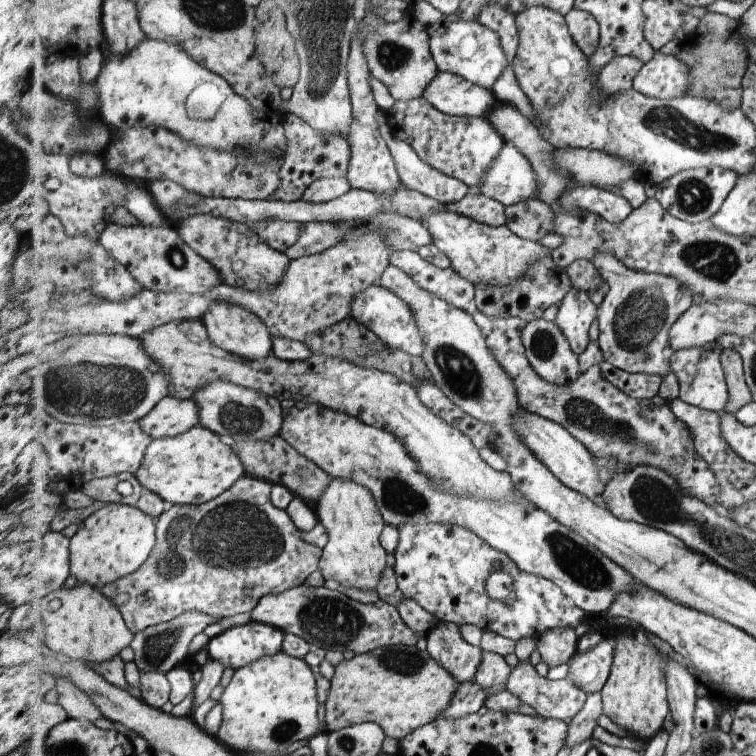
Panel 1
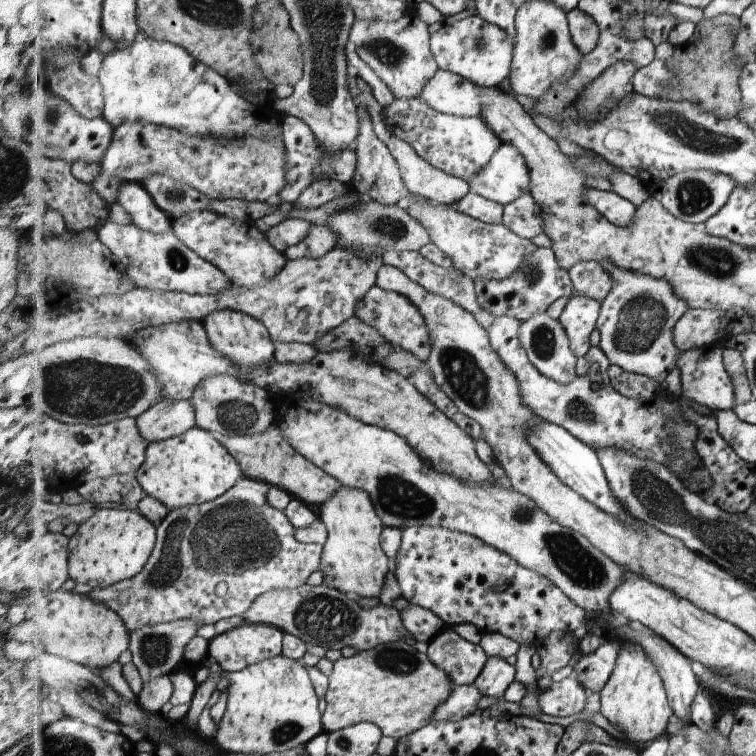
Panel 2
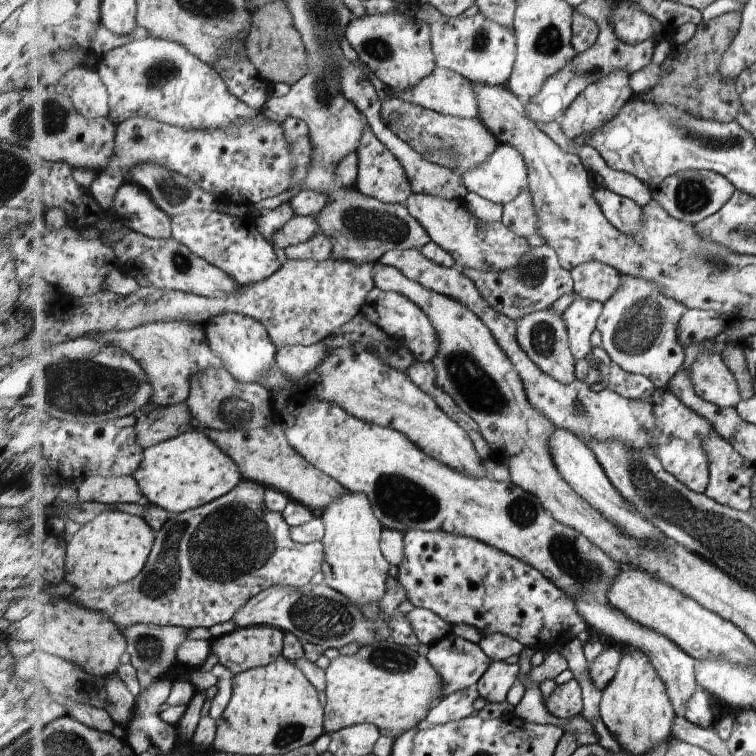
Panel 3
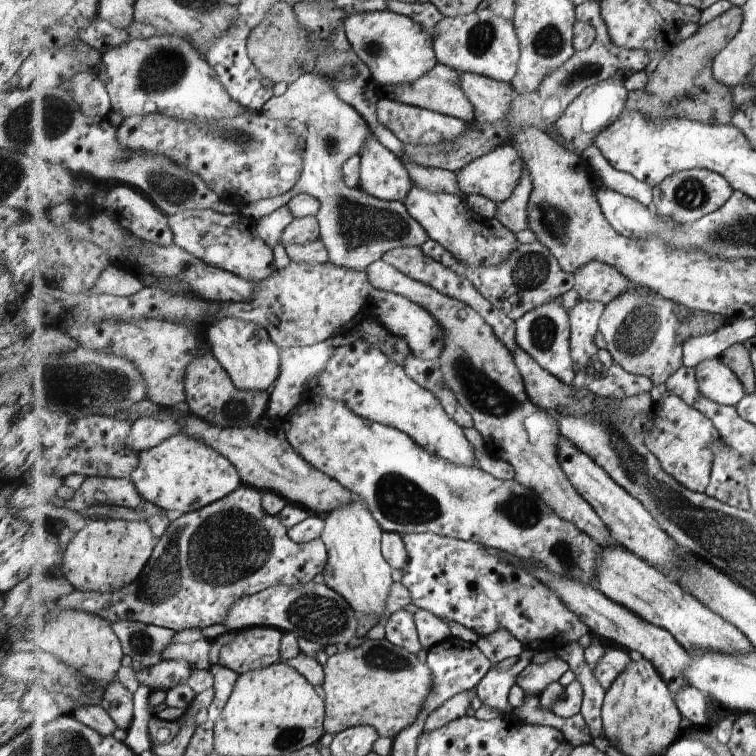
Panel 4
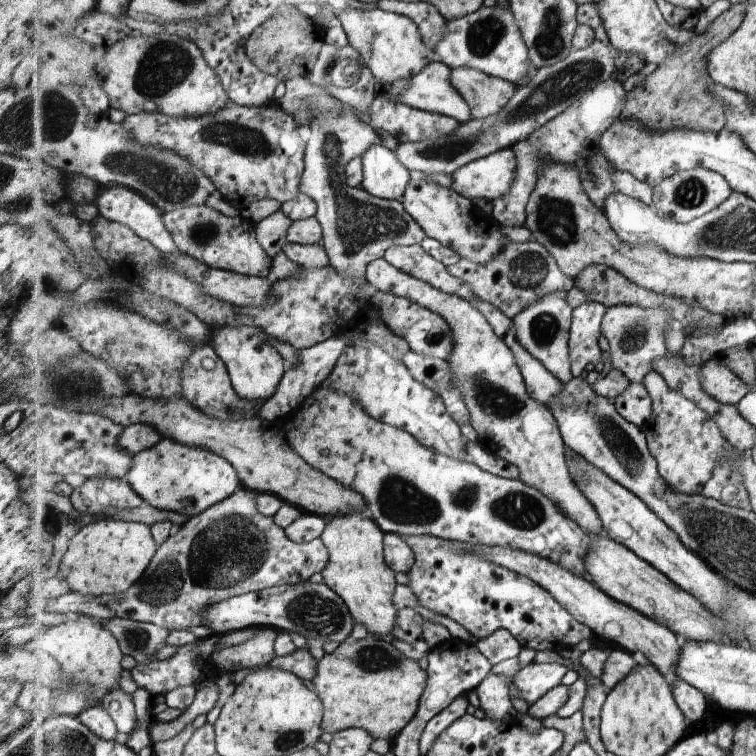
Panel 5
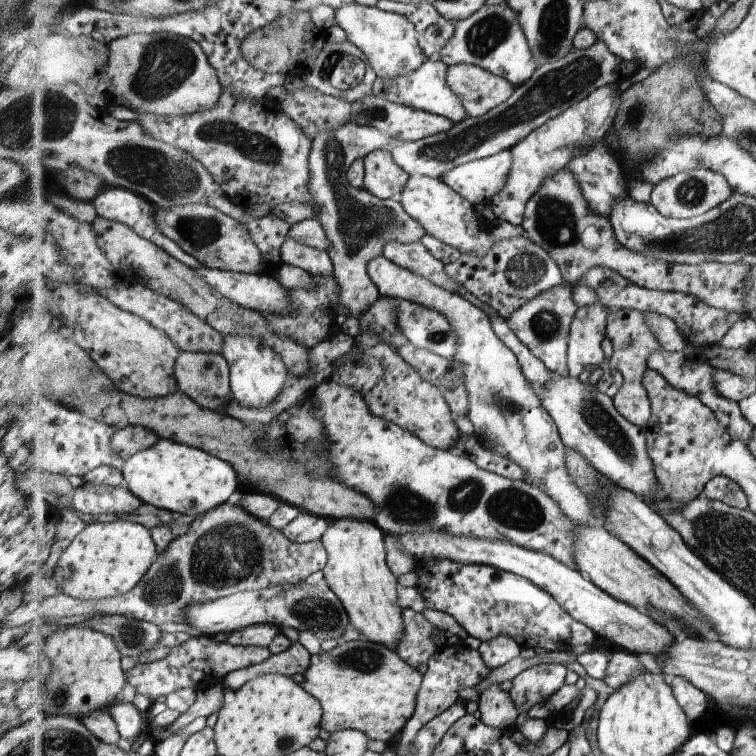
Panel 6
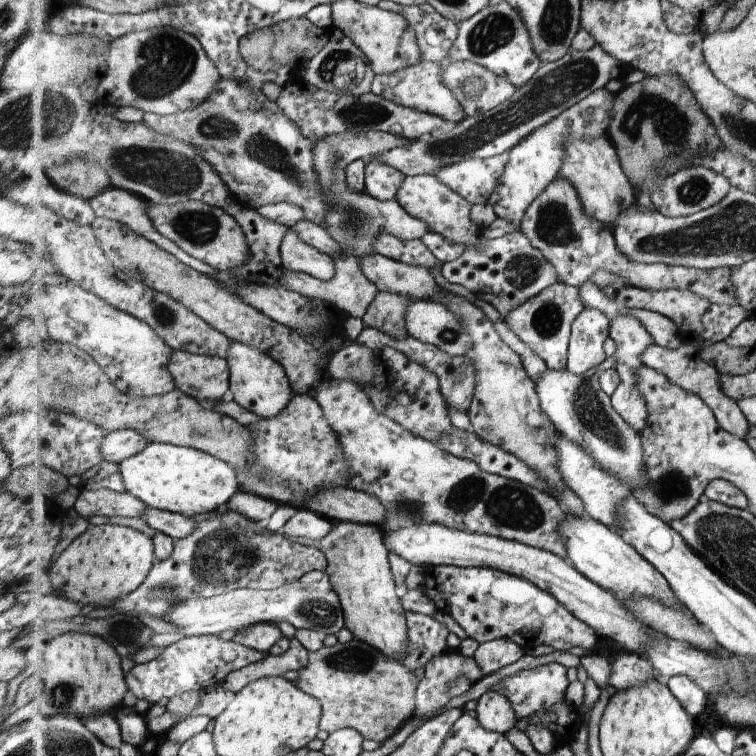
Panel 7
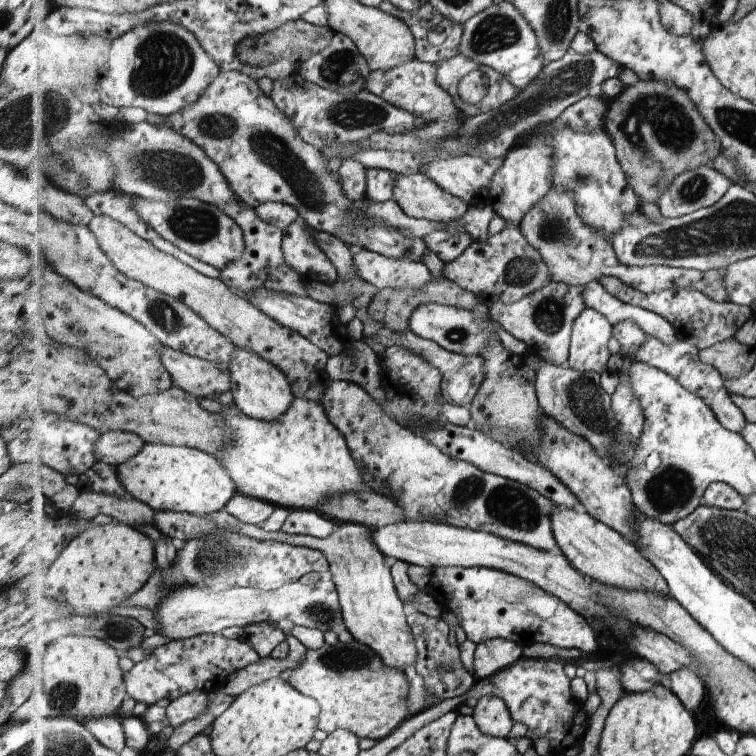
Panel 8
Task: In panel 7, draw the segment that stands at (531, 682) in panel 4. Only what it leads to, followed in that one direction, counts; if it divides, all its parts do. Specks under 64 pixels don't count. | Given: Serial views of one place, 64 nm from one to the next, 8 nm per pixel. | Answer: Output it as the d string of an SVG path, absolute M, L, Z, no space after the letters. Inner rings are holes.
M547 664L529 670L521 670L516 675L507 676L500 682L503 685L501 694L509 698L517 718L528 717L529 723L545 728L554 739L563 745L570 745L579 728L585 724L581 710L577 706L565 704L565 692L570 686L568 669L563 664Z

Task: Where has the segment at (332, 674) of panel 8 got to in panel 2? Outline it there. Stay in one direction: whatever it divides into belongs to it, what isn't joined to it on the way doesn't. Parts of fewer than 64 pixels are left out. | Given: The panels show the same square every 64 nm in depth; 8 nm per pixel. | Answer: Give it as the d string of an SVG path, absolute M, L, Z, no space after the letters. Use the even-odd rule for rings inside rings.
M405 641L383 643L368 651L358 651L352 657L334 663L333 672L328 676L330 683L326 694L326 711L322 722L326 732L333 733L352 725L371 722L377 724L384 736L397 742L429 725L439 706L448 702L454 691L453 681L439 665L436 665L428 653L421 653L415 645Z

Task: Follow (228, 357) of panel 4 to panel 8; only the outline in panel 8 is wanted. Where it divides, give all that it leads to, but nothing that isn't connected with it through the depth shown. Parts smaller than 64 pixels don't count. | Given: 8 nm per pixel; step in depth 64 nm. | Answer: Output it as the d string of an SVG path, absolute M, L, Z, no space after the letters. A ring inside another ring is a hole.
M237 347L231 360L230 374L230 391L235 398L235 405L250 418L263 422L281 420L295 402L292 385L289 384L285 374L273 362L257 356L257 352Z

